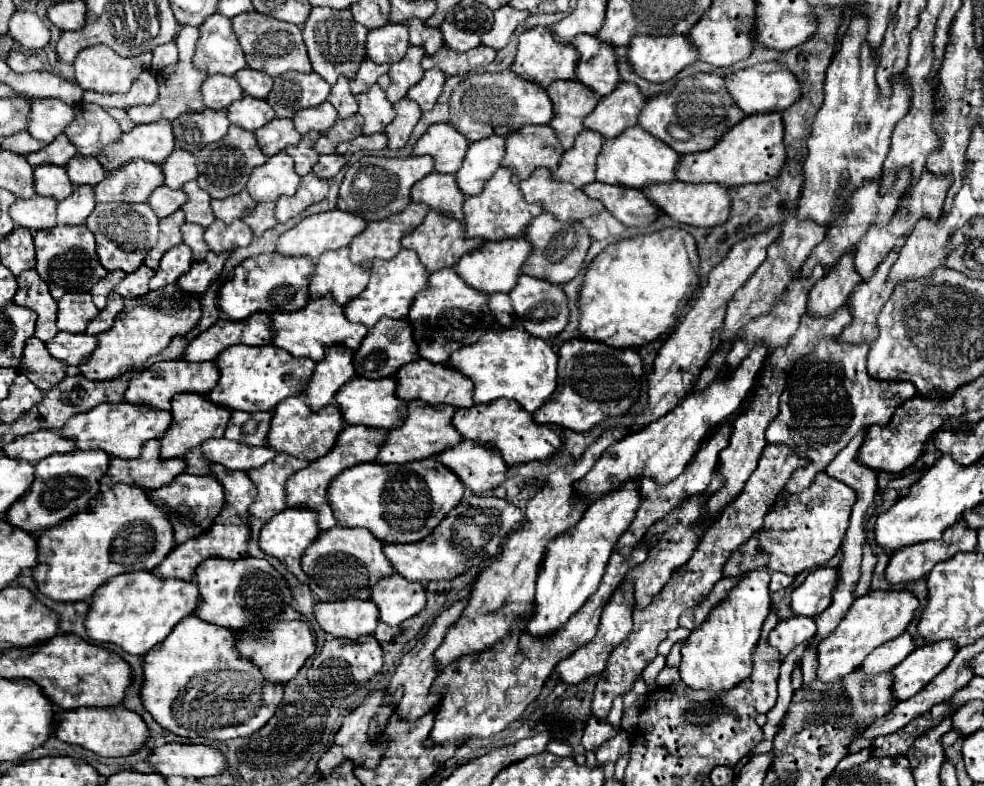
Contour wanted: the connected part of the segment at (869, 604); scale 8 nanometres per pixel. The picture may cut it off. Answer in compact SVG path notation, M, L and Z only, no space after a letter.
M872 591L858 597L852 603L852 609L848 609L840 627L836 627L824 641L818 643L818 677L822 681L836 681L848 675L852 669L860 667L872 649L906 631L918 607L920 601L910 591Z

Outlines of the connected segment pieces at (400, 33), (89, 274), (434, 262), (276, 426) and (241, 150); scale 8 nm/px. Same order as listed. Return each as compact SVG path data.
M386 23L368 31L366 53L376 63L394 63L406 55L410 47L408 27L398 23Z
M56 225L50 229L42 229L34 235L36 245L36 271L46 281L50 295L60 299L64 293L84 293L90 291L100 277L108 271L102 267L96 255L94 233L86 229L86 225Z
M428 211L426 219L412 231L408 233L404 239L402 239L402 247L404 249L412 249L418 253L422 265L432 273L432 271L438 271L438 269L444 269L444 267L454 267L456 261L464 255L464 253L470 253L474 249L478 249L484 241L480 239L468 239L464 237L464 227L460 221L452 221L452 217L444 217L442 213L436 213L436 211Z
M300 393L276 405L268 431L268 447L274 449L276 453L288 453L298 459L314 461L318 457L324 457L332 449L342 427L344 427L344 419L336 405L326 405L318 411L310 411L308 405L304 403L304 393Z
M230 125L228 133L220 141L210 143L204 149L200 149L200 153L196 153L196 167L198 167L196 181L198 181L200 189L210 193L210 197L226 199L230 195L240 193L246 187L250 171L256 165L262 165L264 161L266 161L266 155L258 149L254 133L250 133L238 125Z

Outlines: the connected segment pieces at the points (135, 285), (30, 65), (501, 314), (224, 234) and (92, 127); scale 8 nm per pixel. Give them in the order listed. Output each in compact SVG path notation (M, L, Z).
M140 265L136 271L128 273L118 285L116 285L116 293L120 293L124 299L134 299L134 297L142 297L144 293L148 293L148 281L152 279L154 269Z
M12 51L6 61L14 71L38 71L44 67L42 59L38 55L28 55L22 51Z
M496 293L496 295L488 295L488 305L490 305L490 313L494 315L496 323L500 325L512 325L512 315L514 309L510 305L510 297L506 293Z
M236 219L228 225L222 221L214 221L204 233L204 241L214 253L230 253L238 247L248 247L252 235L242 219Z
M84 101L74 105L74 121L66 127L66 135L80 155L98 155L98 151L116 141L122 129L114 117L102 107L88 105Z

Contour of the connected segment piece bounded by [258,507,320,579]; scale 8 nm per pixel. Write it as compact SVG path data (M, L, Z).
M296 507L284 509L272 517L272 521L264 523L260 529L258 545L266 555L282 561L294 577L304 579L306 575L300 569L300 557L318 535L320 529L316 513Z

